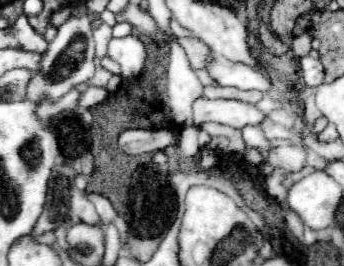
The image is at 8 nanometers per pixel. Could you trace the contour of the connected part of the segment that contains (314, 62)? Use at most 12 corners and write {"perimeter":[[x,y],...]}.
{"perimeter":[[311,55],[301,57],[305,87],[323,83],[323,67]]}

